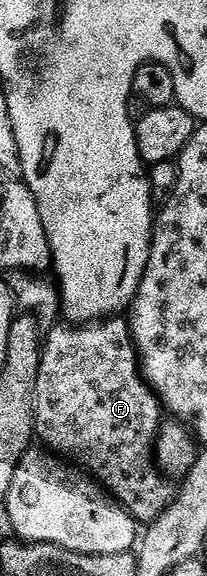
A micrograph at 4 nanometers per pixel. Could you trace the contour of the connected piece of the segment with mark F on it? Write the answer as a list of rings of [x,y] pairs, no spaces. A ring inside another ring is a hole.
[[[114,315],[92,323],[58,323],[48,330],[35,387],[33,423],[46,450],[88,471],[135,520],[152,523],[173,502],[174,482],[157,468],[153,450],[163,424],[163,406],[141,376],[128,320]]]

